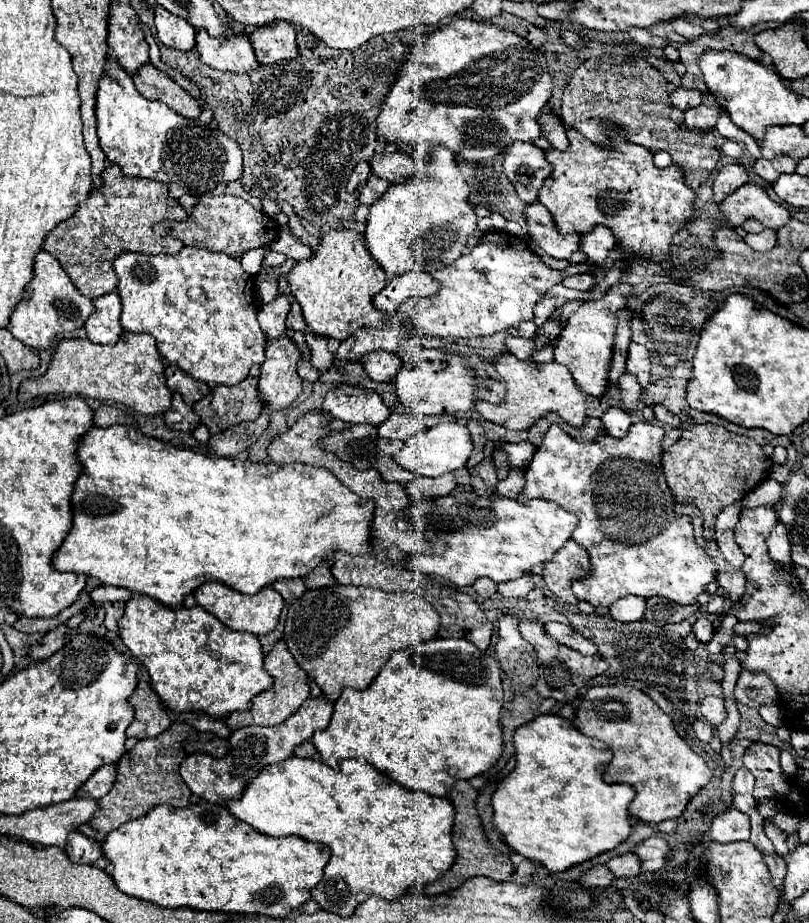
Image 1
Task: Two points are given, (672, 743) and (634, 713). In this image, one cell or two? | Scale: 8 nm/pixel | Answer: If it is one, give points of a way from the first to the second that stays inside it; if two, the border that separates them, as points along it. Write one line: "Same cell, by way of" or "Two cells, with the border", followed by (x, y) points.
Same cell, by way of (663, 739)

